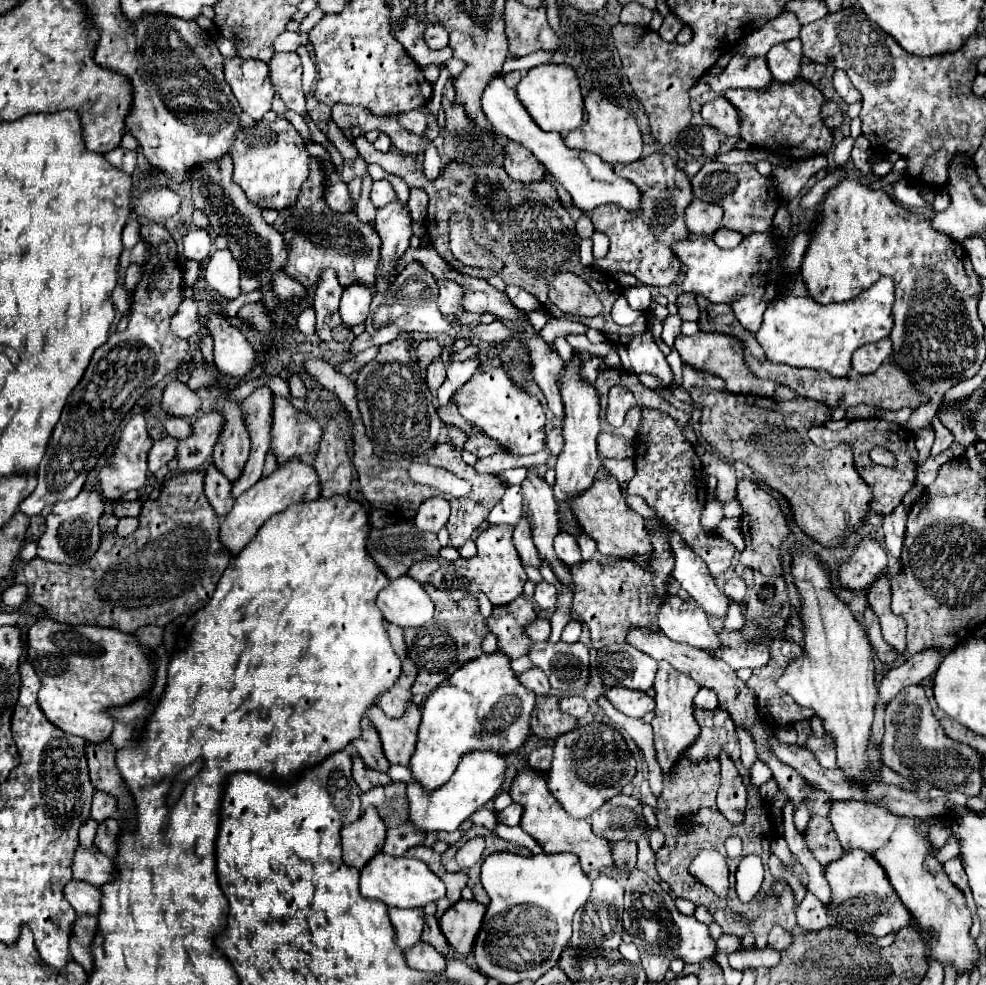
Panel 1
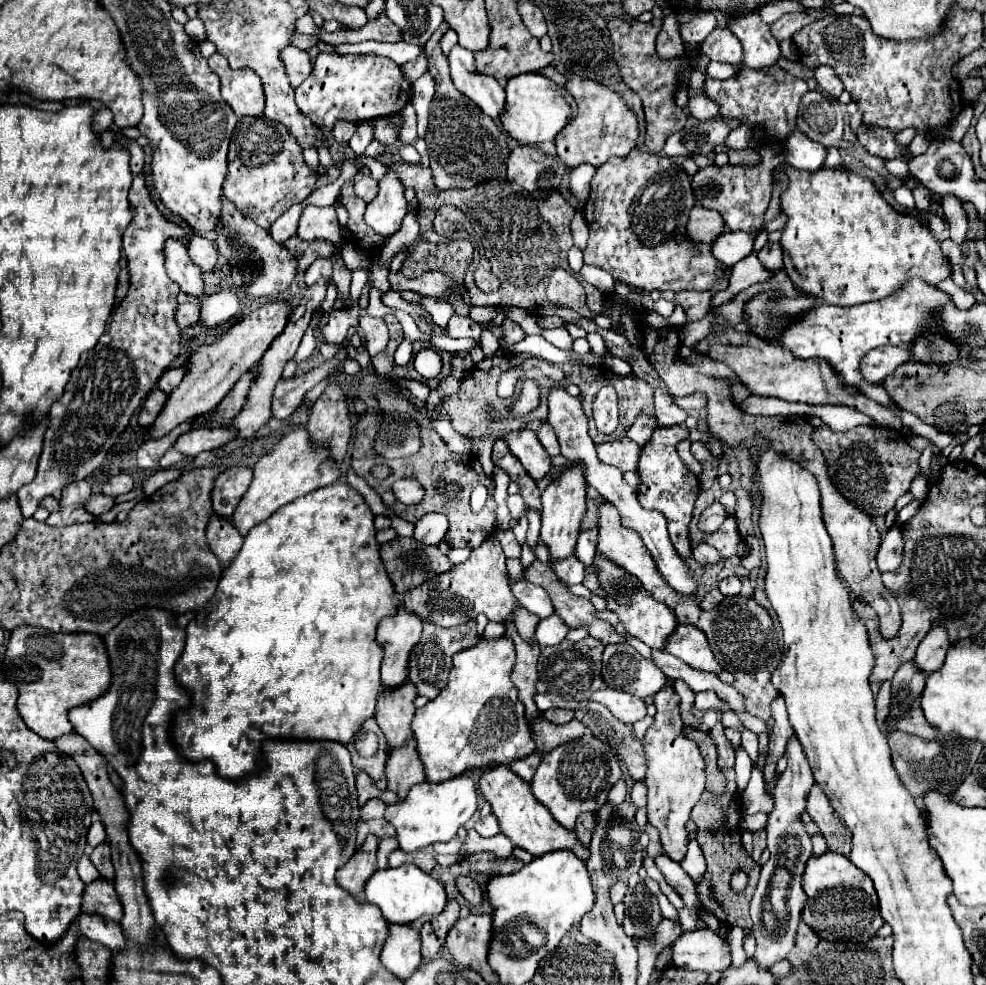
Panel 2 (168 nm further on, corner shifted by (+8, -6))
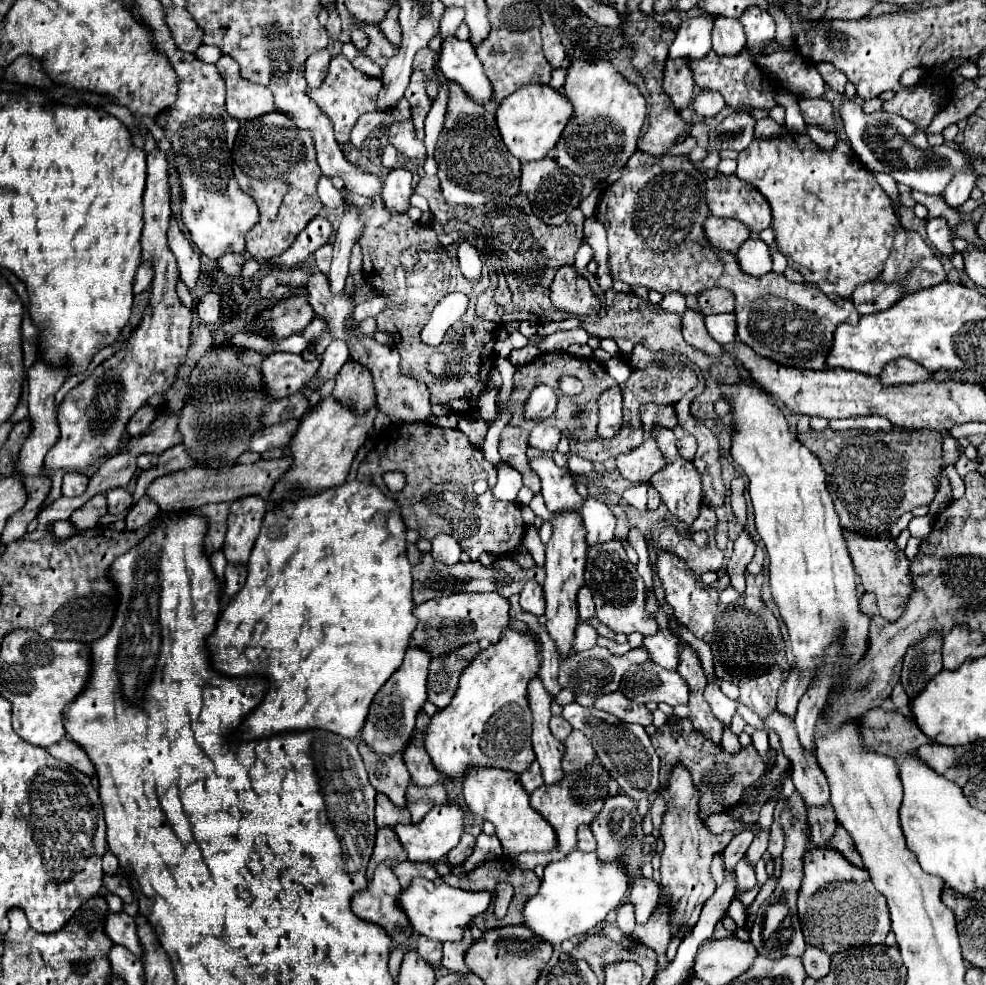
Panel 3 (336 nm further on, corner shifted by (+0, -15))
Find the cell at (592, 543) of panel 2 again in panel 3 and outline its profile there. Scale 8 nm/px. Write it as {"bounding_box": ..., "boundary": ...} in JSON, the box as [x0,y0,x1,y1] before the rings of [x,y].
{"bounding_box":[581,499,615,545],"boundary":[[[587,499],[581,507],[583,523],[587,529],[587,541],[589,545],[609,541],[615,531],[615,517],[609,511],[609,507],[597,499]]]}

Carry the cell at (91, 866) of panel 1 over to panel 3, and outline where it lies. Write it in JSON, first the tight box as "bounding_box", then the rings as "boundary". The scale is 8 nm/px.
{"bounding_box":[105,911,141,957],"boundary":[[[121,911],[121,913],[109,913],[107,915],[107,919],[105,919],[105,933],[107,933],[107,937],[113,943],[127,947],[133,955],[141,957],[141,943],[137,939],[135,921],[125,911]]]}

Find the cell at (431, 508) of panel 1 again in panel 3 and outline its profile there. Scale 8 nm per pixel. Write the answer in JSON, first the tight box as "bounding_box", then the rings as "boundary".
{"bounding_box":[431,533,461,563],"boundary":[[[441,533],[431,541],[431,555],[435,555],[435,559],[443,563],[457,563],[461,555],[461,547],[455,537]]]}

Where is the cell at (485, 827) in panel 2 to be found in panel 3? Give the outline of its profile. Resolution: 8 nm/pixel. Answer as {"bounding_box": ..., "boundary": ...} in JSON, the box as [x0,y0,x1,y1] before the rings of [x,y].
{"bounding_box":[453,833,503,875],"boundary":[[[481,833],[481,835],[477,837],[477,845],[475,845],[473,855],[463,863],[463,867],[455,867],[453,873],[459,875],[459,869],[463,869],[463,871],[471,871],[471,869],[479,867],[481,863],[485,863],[485,861],[493,861],[493,859],[499,859],[499,857],[503,857],[503,847],[501,847],[497,835],[495,835],[495,833],[493,833],[493,835]]]}

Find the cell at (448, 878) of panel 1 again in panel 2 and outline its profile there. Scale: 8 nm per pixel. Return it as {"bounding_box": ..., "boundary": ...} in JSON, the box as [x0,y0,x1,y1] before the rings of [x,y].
{"bounding_box":[431,898,459,946],"boundary":[[[449,898],[447,910],[443,910],[443,914],[441,914],[439,918],[433,918],[433,920],[431,920],[433,932],[435,932],[437,940],[441,942],[441,946],[445,944],[445,936],[447,936],[447,932],[455,926],[457,920],[459,920],[459,904],[457,904],[453,898]]]}

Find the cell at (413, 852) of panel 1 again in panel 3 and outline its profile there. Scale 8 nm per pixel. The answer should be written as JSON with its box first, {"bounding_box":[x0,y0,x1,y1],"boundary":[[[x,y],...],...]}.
{"bounding_box":[393,861,439,889],"boundary":[[[403,861],[403,863],[395,865],[393,873],[397,875],[397,879],[403,889],[409,886],[409,881],[413,877],[427,877],[431,881],[435,881],[439,877],[435,867],[433,867],[433,863],[411,863],[411,861]]]}

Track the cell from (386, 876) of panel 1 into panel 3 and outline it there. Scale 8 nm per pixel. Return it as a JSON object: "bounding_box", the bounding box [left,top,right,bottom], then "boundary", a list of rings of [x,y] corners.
{"bounding_box":[399,877,491,941],"boundary":[[[415,877],[407,889],[399,895],[399,909],[407,915],[415,933],[437,941],[459,941],[463,937],[463,927],[471,923],[475,915],[487,911],[491,901],[489,891],[463,891],[449,887],[445,883],[433,883],[423,877]]]}

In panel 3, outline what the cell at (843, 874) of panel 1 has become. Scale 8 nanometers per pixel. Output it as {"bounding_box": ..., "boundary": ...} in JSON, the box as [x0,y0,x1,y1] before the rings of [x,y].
{"bounding_box":[797,849,891,953],"boundary":[[[811,849],[807,855],[797,909],[807,945],[825,949],[827,953],[839,953],[851,945],[883,943],[891,929],[885,899],[875,891],[869,873],[851,865],[835,849]]]}

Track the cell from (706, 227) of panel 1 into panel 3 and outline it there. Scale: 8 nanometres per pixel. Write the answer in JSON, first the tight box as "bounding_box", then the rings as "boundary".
{"bounding_box":[703,217,751,253],"boundary":[[[707,217],[703,223],[703,229],[711,247],[719,251],[729,251],[729,253],[735,253],[739,245],[751,237],[747,227],[735,219]]]}

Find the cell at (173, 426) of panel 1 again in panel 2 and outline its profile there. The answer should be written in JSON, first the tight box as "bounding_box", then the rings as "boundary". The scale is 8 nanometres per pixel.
{"bounding_box":[175,426,239,456],"boundary":[[[235,426],[227,428],[209,428],[209,430],[193,430],[187,434],[181,434],[175,442],[175,448],[187,456],[197,456],[203,450],[219,448],[231,440],[239,438],[239,430]]]}

